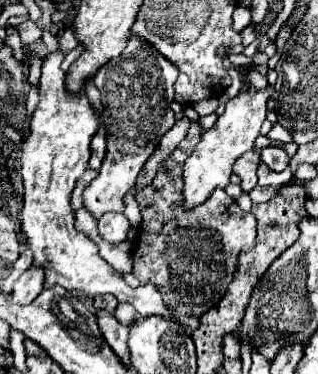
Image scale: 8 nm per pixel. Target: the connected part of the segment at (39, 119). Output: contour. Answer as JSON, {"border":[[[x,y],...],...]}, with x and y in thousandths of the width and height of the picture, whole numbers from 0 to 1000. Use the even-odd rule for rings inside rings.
{"border":[[[157,142],[132,168],[126,270],[94,318],[94,361],[69,377],[63,468],[75,484],[75,553],[63,580],[82,655],[101,671],[101,709],[138,719],[138,767],[189,762],[270,799],[346,783],[365,799],[415,810],[447,848],[535,848],[491,762],[453,762],[434,773],[403,767],[390,741],[314,687],[302,650],[233,607],[233,564],[220,553],[233,500],[195,500],[195,489],[233,495],[277,452],[283,377],[314,334],[314,318],[296,307],[264,249],[220,254],[201,238],[208,201],[189,184],[195,158],[201,142]]]}

